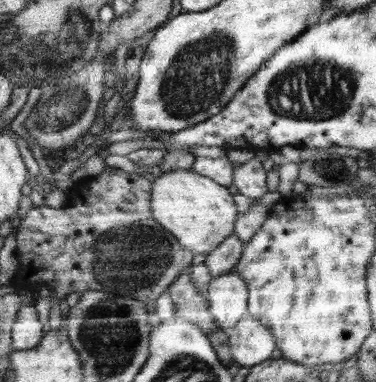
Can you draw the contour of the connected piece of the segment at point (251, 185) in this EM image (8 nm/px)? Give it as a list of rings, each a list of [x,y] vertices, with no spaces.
[[[256,151],[256,156],[245,162],[236,164],[233,170],[233,185],[240,194],[248,198],[259,199],[269,193],[266,184],[266,158],[270,152]]]

